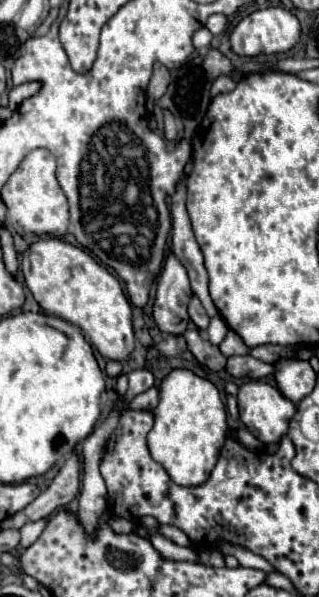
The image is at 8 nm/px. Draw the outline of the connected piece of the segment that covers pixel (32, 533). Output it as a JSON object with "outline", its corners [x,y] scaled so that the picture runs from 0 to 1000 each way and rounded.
{"outline":[[[129,868],[129,871],[116,871],[116,874],[85,874],[60,891],[66,891],[66,908],[60,908],[60,915],[66,918],[85,918],[91,911],[103,911],[122,898],[129,898],[129,891],[135,891],[135,884],[147,881],[147,868]]]}

